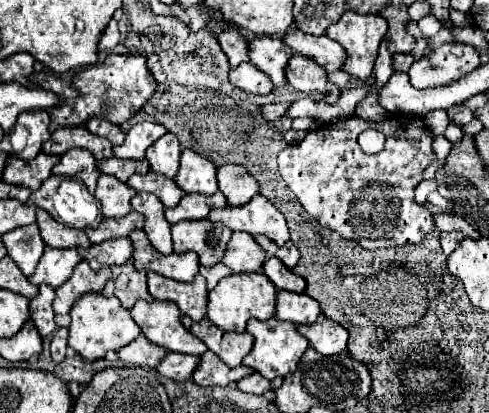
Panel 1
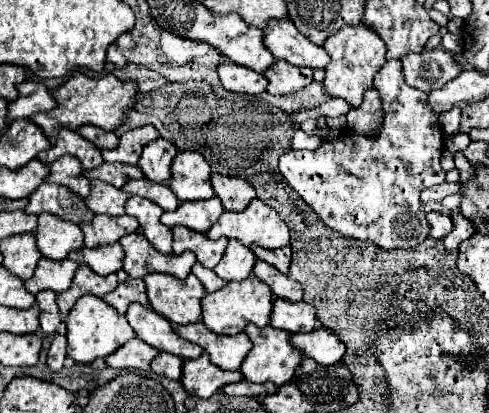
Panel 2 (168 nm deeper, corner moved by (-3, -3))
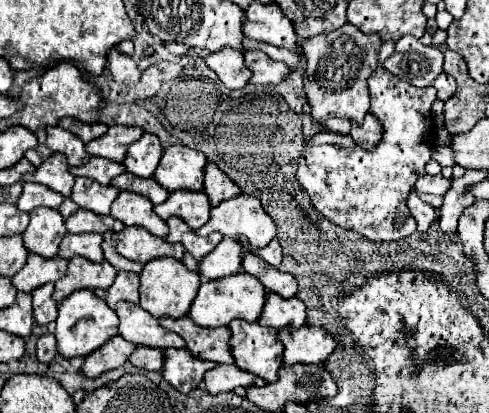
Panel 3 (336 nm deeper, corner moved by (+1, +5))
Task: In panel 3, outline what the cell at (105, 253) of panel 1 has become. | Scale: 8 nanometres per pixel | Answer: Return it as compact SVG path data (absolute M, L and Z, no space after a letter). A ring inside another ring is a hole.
M66 234L62 244L60 244L60 258L70 258L70 256L82 256L88 258L90 262L100 264L104 260L104 250L102 250L102 234Z

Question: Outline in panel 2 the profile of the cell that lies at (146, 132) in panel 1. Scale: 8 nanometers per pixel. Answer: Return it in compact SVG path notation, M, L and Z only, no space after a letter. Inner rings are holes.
M142 126L136 130L128 130L120 136L120 144L114 150L102 150L106 162L122 162L122 164L138 164L142 146L156 140L160 134L154 126Z

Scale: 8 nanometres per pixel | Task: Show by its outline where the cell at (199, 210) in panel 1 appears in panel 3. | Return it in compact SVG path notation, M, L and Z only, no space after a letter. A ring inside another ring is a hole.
M172 192L166 202L154 206L154 212L162 220L178 216L192 230L198 230L210 218L210 202L208 196L204 196L204 192Z

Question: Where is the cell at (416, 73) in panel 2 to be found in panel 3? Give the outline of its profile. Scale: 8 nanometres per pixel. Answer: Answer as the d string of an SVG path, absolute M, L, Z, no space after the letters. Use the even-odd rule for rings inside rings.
M402 36L396 42L394 54L384 62L384 68L400 80L408 80L412 86L430 86L444 66L444 54L438 46L424 46L414 36Z

